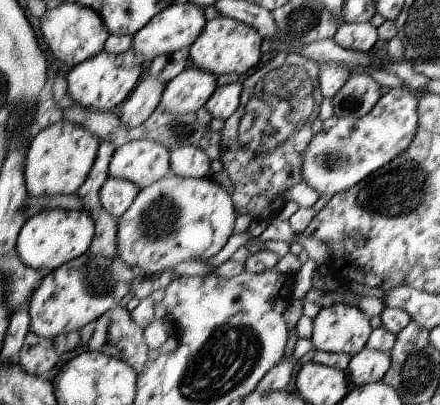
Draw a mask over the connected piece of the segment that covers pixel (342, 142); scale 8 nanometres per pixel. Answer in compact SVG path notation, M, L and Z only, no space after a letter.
M405 86L391 89L387 94L382 94L381 98L375 104L375 108L358 119L337 118L333 116L323 121L321 132L313 136L313 140L309 142L307 150L303 153L303 181L305 181L319 197L333 196L339 192L343 192L355 184L359 184L363 178L367 178L369 174L375 173L387 162L391 162L393 158L397 158L401 152L407 150L411 144L415 130L418 126L418 104L419 99L416 94L412 93Z

